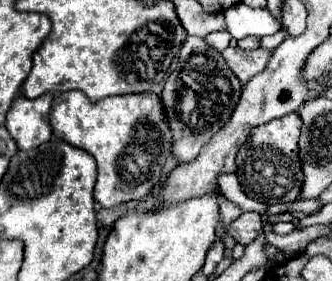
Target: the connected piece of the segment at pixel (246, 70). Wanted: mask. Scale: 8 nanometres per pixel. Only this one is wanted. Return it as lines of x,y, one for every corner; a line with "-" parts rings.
229,45
227,49
223,49
223,57
225,57
227,65
231,67
231,71
239,77
239,81
241,81
243,85
245,85
249,79
253,79
255,75
259,75
259,73
267,67
267,63
269,63
269,59
271,59
271,53
273,53
273,51
263,49
263,47
247,51
247,49

